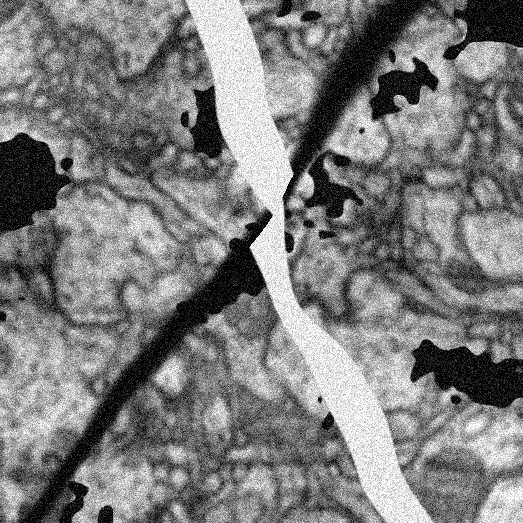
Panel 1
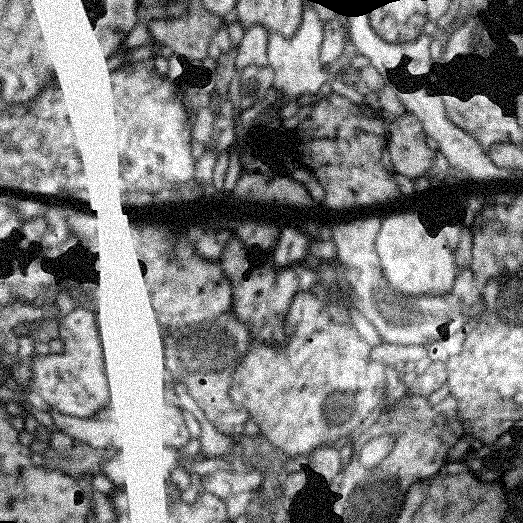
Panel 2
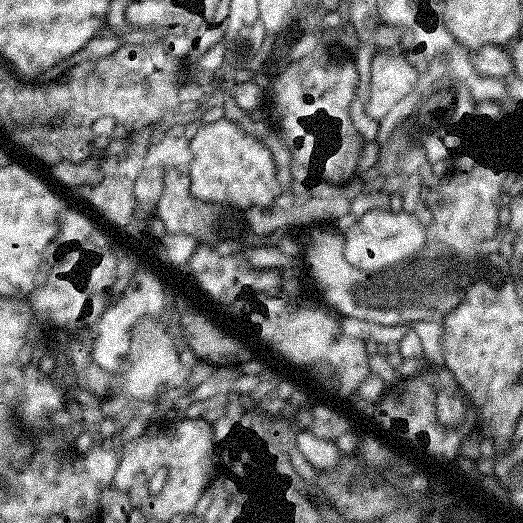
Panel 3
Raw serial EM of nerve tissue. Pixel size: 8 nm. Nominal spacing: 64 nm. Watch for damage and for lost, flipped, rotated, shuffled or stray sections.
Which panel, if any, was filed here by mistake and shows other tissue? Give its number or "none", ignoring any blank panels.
none

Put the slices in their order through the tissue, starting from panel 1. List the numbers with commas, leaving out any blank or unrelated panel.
1, 2, 3

